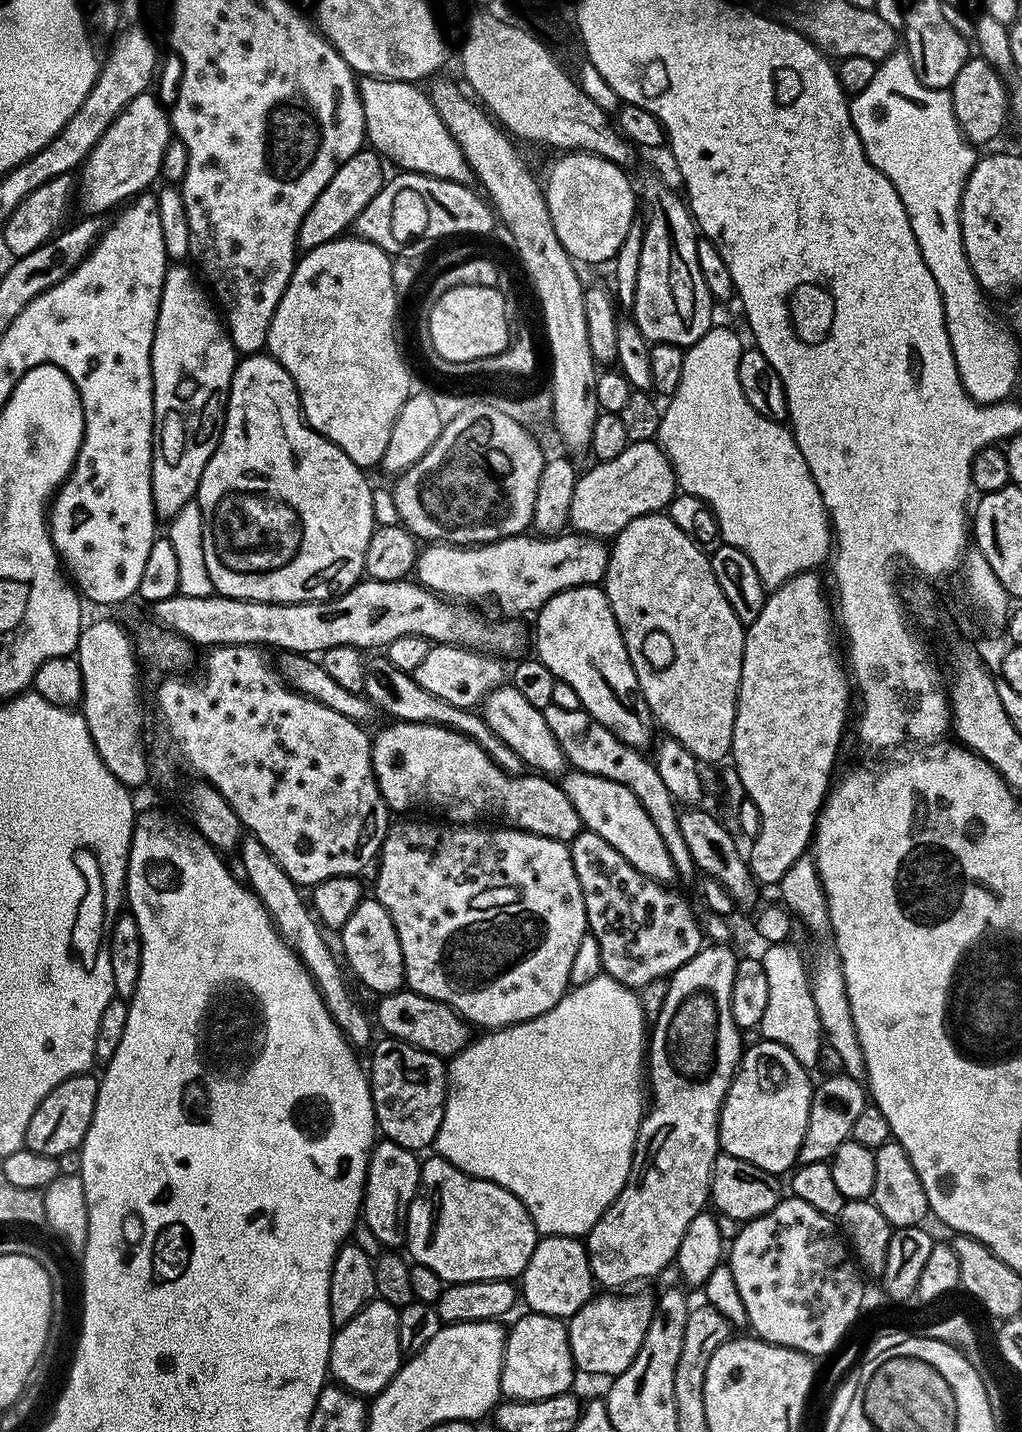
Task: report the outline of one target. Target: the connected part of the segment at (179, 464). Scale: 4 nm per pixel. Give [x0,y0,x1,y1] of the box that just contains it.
[152,266,238,522]

